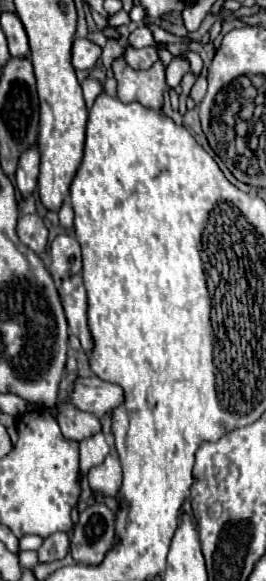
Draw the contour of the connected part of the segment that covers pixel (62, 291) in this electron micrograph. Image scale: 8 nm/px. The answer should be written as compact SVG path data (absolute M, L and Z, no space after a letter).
M71 276L67 280L63 280L61 288L59 288L59 296L65 308L65 316L69 322L69 330L81 340L81 348L83 352L91 352L93 350L93 338L87 326L87 294L85 294L85 286L81 276Z

